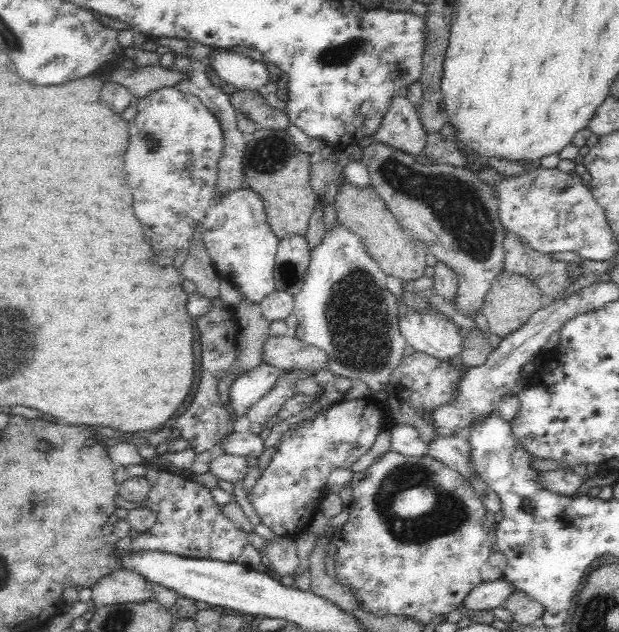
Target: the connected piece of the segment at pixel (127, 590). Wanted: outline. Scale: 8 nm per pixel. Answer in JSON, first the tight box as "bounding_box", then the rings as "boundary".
{"bounding_box":[92,569,155,606],"boundary":[[[122,569],[109,575],[92,588],[97,606],[114,605],[117,603],[137,603],[155,601],[154,591],[146,579],[131,570]]]}

